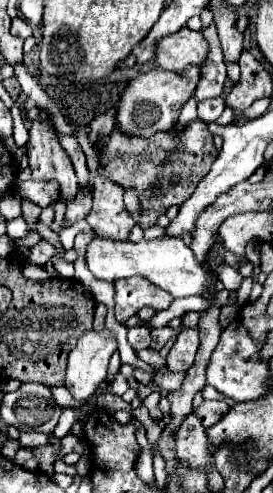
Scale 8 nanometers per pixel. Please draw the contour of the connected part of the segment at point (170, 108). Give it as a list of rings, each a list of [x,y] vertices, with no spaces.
[[[190,68],[186,70],[186,74],[176,74],[176,72],[168,72],[168,70],[152,70],[146,74],[136,76],[134,80],[128,82],[118,110],[116,110],[116,128],[122,128],[122,132],[126,132],[126,136],[142,136],[142,138],[150,138],[156,132],[168,132],[174,128],[182,106],[188,102],[188,98],[194,94],[194,88],[198,84],[200,78],[200,68]]]

